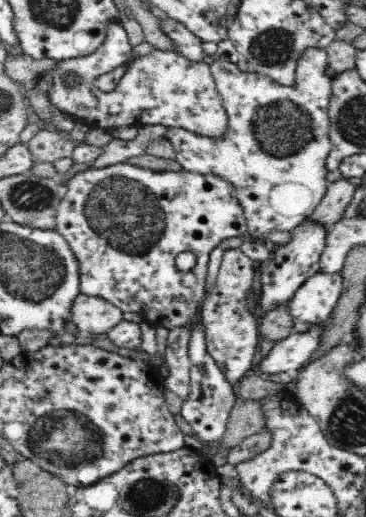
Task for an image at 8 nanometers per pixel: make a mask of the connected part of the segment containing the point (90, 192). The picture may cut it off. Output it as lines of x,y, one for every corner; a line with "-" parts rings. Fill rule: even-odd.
120,162
77,172
73,178
65,181
65,186
66,192
57,209
55,226
79,261
80,293
101,297
117,306
123,313
140,314
156,329
191,329
188,344
188,356
192,365
189,375
191,392
187,400
183,400
179,417
182,425
187,425
195,432
202,443
219,443
226,432
231,410
239,396
235,386
229,383
227,376
207,351
200,310
206,296
205,278
209,253
222,240
248,232
243,207
233,195
231,183
211,173
192,173
185,169
177,172
154,171
-
179,252
192,252
196,256
196,265
190,271
177,269
175,258
179,256

